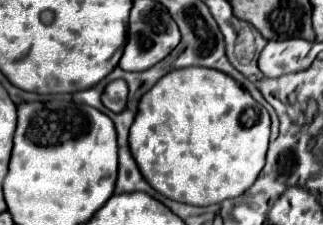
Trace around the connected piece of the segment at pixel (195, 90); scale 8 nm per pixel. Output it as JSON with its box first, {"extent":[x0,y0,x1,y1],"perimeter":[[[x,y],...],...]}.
{"extent":[129,68,269,206],"perimeter":[[[179,68],[141,96],[129,146],[141,174],[159,194],[191,206],[211,206],[253,186],[265,166],[269,136],[269,112],[261,112],[261,104],[239,82],[211,68]]]}

